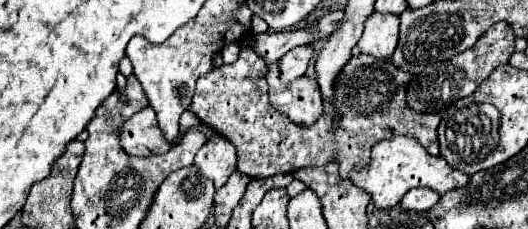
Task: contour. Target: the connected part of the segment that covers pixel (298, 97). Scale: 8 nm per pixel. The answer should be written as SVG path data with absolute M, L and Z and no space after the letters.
M272 63L266 71L268 81L268 95L270 103L288 115L298 125L312 125L318 115L322 115L322 95L316 79L310 77L298 77L296 81L284 85L280 81L280 67L278 63Z

